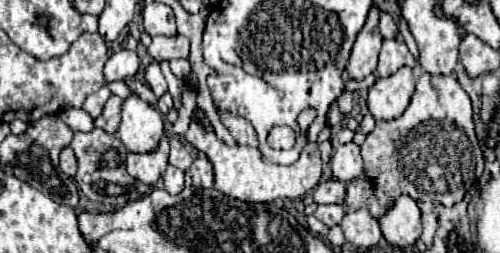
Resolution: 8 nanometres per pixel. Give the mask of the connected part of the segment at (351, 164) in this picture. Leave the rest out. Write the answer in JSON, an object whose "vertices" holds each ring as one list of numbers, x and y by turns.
{"vertices":[[355,142,339,144,331,156,333,178,339,182,349,182,363,174,363,160,359,154,359,146]]}

